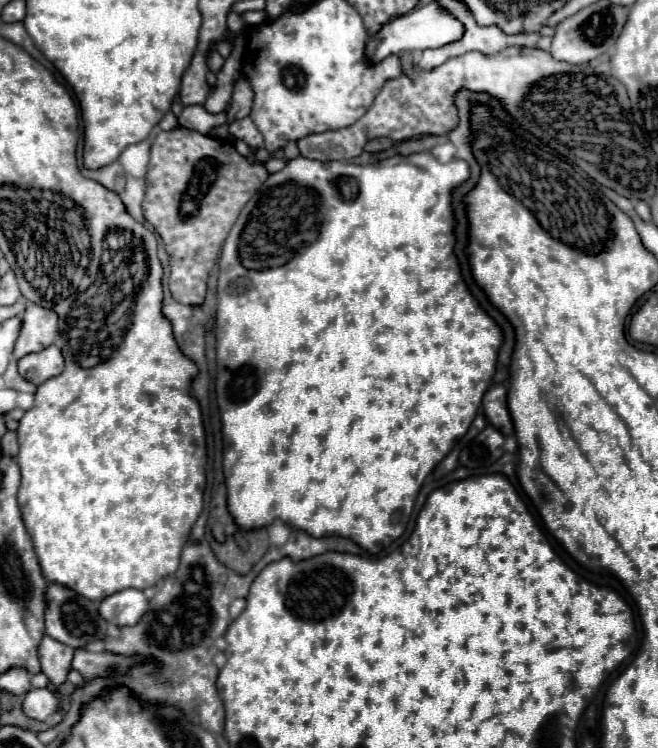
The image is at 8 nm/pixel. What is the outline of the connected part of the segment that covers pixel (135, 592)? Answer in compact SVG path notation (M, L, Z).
M123 589L99 603L99 615L111 625L135 625L139 617L147 611L147 597L139 589Z

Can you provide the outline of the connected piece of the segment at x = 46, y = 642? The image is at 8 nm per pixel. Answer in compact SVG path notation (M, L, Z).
M47 635L39 643L41 669L55 687L65 681L67 671L71 669L71 653L73 653L71 647L63 645L63 643L47 637Z

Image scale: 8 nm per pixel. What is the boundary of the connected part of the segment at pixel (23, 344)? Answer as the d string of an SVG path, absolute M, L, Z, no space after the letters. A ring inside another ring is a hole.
M29 305L21 315L21 331L13 349L13 355L21 359L23 355L41 351L49 347L57 337L57 313L43 309L39 305Z

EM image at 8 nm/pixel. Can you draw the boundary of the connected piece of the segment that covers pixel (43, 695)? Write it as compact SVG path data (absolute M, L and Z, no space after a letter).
M29 689L23 697L23 713L31 719L45 721L59 707L59 699L49 689Z

